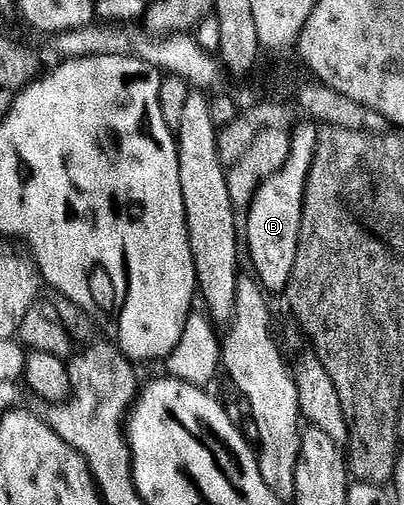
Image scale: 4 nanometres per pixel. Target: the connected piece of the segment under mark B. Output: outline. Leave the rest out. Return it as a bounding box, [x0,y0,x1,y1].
[246,120,320,291]

